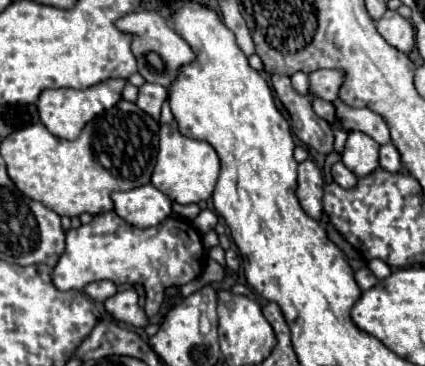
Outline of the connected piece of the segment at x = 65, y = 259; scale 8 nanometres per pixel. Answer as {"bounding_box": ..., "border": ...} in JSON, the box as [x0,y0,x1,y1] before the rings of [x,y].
{"bounding_box":[53,212,205,318],"border":[[[103,212],[93,216],[93,222],[81,224],[75,230],[67,232],[67,248],[65,254],[59,258],[55,270],[53,270],[53,284],[59,290],[83,290],[87,284],[97,280],[111,280],[115,284],[141,284],[145,288],[145,312],[149,318],[157,316],[161,302],[165,298],[165,290],[171,286],[183,286],[191,280],[195,280],[205,266],[205,248],[201,242],[201,234],[193,228],[191,222],[185,222],[183,218],[167,218],[157,226],[151,228],[135,228],[115,216],[115,212]]]}

